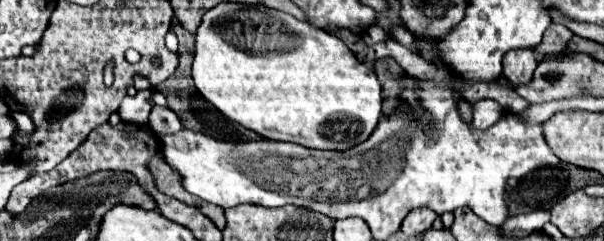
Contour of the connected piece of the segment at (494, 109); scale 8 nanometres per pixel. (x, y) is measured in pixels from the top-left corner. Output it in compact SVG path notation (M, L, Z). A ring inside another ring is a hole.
M483 99L473 105L472 125L485 130L495 124L502 115L502 107L496 101Z

